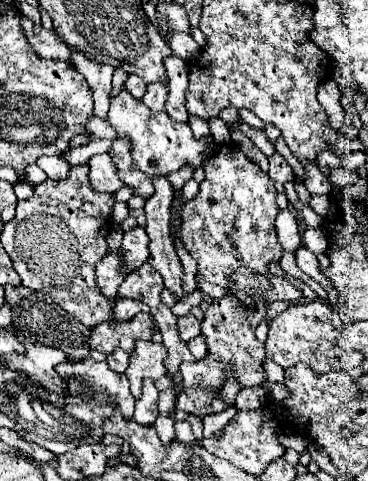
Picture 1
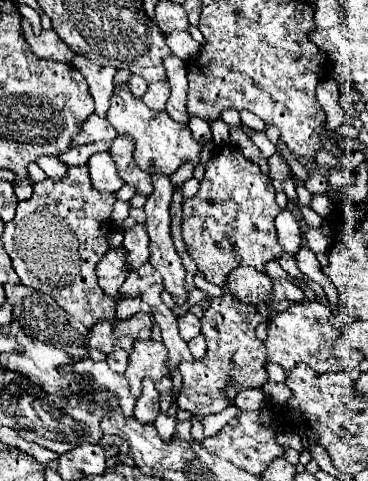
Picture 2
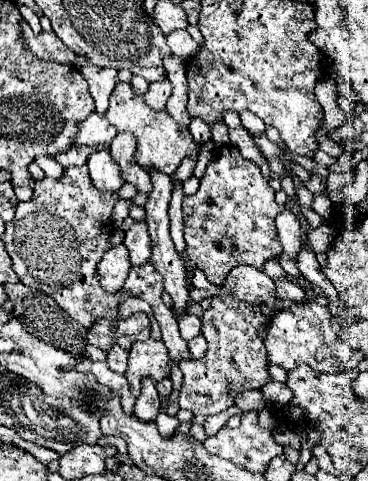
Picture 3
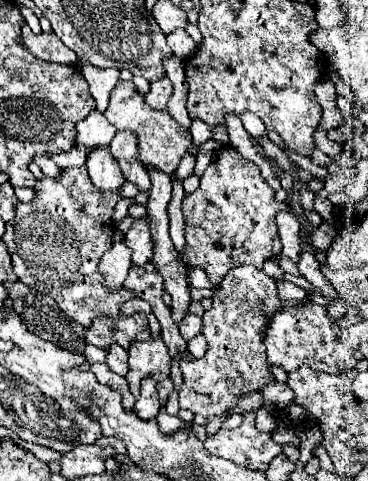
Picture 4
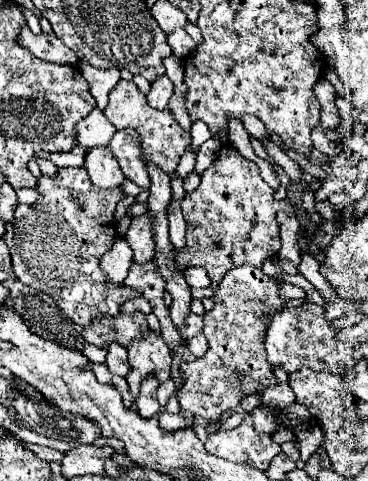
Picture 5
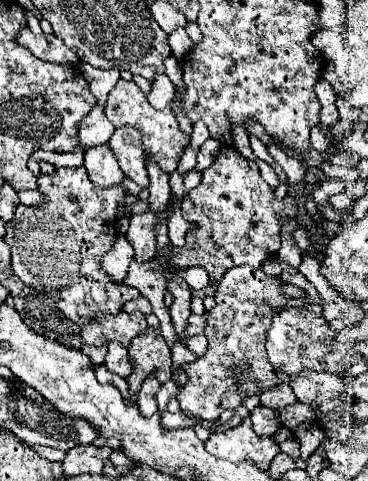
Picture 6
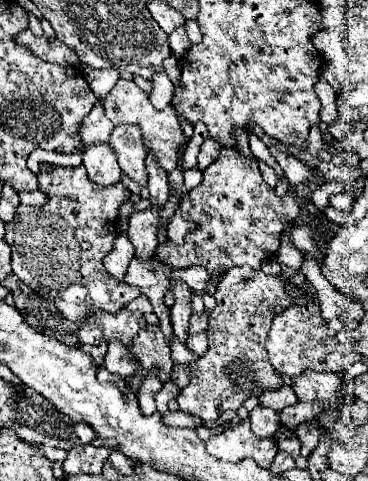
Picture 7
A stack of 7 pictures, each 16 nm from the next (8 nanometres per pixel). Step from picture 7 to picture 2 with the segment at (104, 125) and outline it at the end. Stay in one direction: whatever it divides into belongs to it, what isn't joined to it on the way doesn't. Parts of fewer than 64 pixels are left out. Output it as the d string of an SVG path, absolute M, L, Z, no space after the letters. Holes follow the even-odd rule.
M92 114L82 124L82 132L76 138L72 138L72 146L90 144L90 142L96 142L96 140L114 140L114 138L116 138L116 130L106 120Z

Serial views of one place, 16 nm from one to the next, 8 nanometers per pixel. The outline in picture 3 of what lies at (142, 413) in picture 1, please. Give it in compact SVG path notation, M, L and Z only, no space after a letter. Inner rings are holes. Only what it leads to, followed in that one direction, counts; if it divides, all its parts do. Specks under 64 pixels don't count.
M144 380L142 394L134 406L134 416L142 422L152 422L160 412L160 396L154 384L156 384L154 380Z

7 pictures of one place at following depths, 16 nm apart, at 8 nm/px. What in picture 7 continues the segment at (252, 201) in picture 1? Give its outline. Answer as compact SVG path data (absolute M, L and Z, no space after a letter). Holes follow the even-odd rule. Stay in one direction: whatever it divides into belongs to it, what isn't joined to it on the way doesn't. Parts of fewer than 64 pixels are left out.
M222 148L218 158L202 174L200 186L180 200L182 216L194 224L194 230L186 234L184 246L168 242L164 248L158 248L158 258L172 268L204 266L214 278L234 266L248 264L260 268L262 262L280 248L284 224L296 220L296 198L290 192L284 198L276 198L274 188L262 180L258 164L244 158L236 148Z

